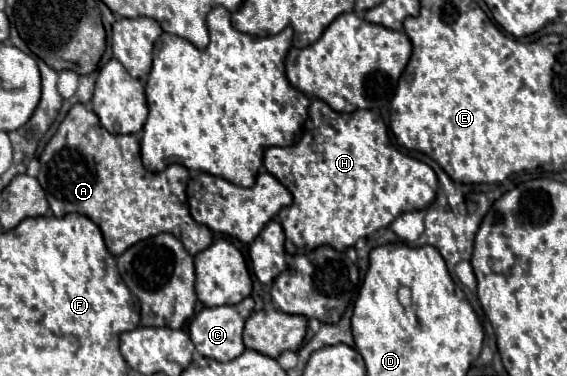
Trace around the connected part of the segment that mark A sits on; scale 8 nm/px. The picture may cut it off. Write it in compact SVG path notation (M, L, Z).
M74 104L52 140L40 154L38 182L46 192L50 210L62 218L70 212L84 214L102 230L112 256L120 256L132 244L168 232L176 236L188 254L206 250L214 234L200 226L188 208L186 186L190 174L184 166L172 164L164 172L148 172L140 160L140 140L134 134L110 134L98 116L84 104Z

